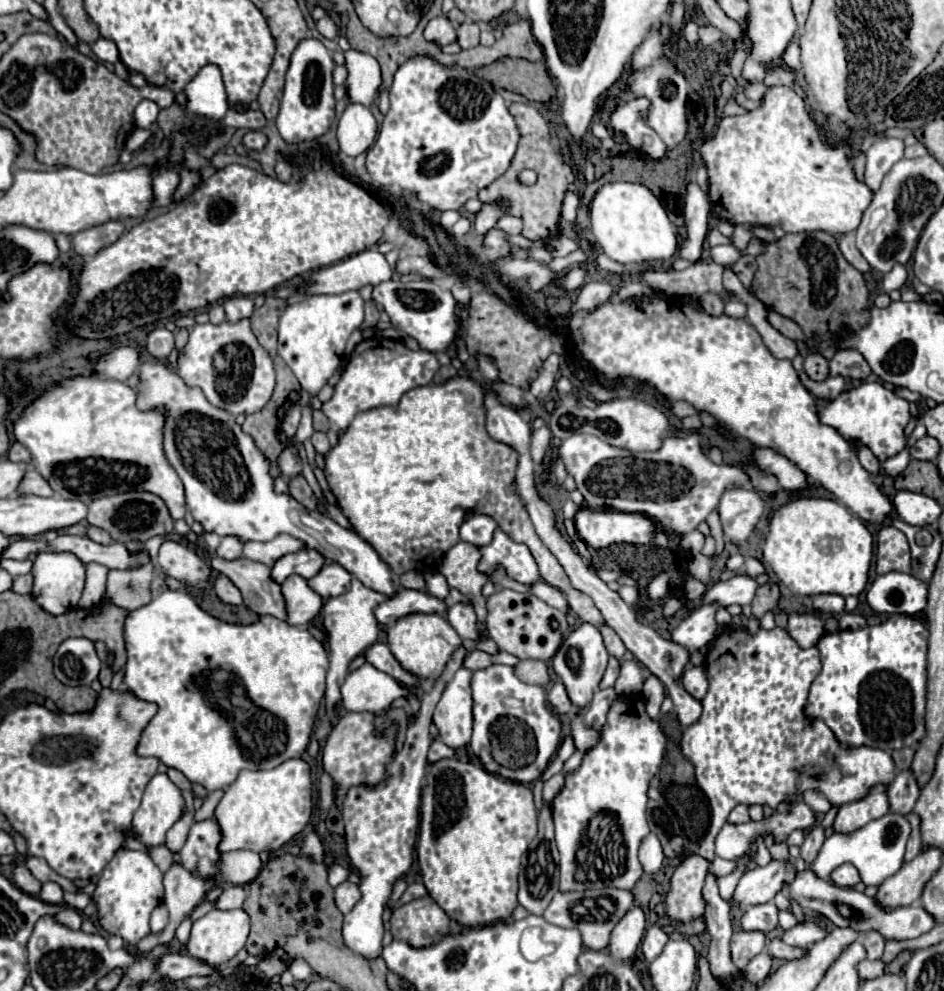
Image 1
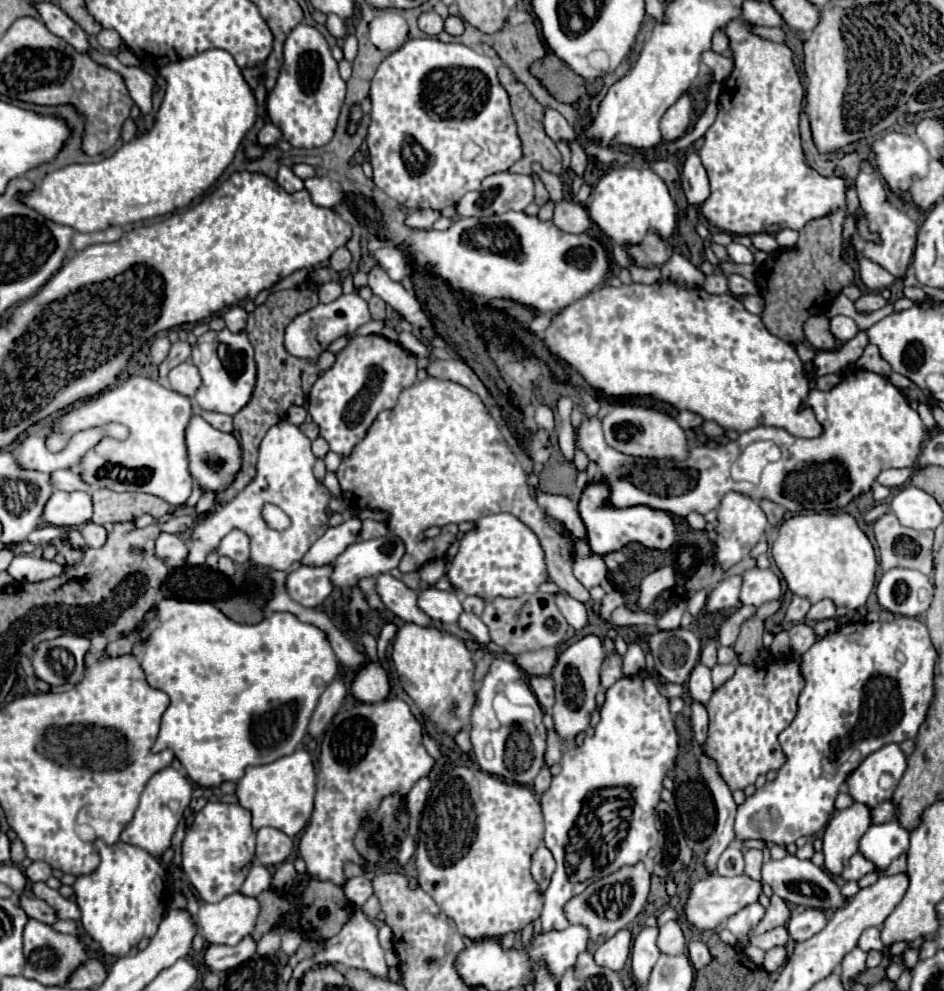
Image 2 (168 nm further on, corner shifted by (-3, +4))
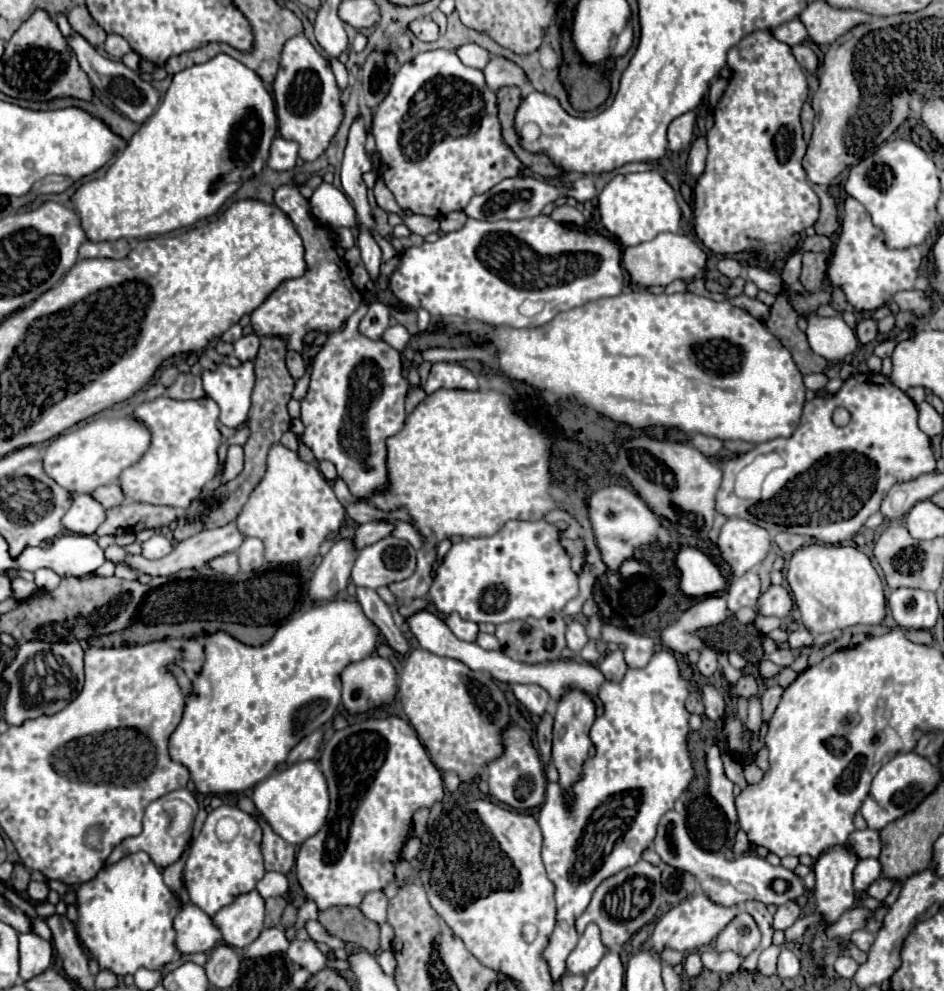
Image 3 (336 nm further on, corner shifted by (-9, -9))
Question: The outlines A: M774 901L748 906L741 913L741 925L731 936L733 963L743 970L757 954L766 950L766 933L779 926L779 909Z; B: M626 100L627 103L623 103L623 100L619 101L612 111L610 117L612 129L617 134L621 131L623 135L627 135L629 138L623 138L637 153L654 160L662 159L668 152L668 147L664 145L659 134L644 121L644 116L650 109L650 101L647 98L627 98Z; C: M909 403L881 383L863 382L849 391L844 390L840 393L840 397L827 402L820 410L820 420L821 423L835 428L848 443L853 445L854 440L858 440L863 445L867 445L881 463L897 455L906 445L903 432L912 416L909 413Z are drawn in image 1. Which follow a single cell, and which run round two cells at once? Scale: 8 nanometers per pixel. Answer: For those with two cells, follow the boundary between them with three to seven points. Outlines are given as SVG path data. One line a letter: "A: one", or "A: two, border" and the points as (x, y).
A: two, border (738, 928), (760, 930), (765, 933)
B: one
C: one

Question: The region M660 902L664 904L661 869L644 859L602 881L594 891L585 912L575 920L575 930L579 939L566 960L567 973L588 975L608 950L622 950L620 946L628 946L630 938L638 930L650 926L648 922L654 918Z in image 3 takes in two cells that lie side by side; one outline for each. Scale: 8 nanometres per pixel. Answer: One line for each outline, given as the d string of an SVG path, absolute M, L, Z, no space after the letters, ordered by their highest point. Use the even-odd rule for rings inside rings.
M644 859L635 866L621 870L619 874L602 881L586 907L586 910L575 920L575 930L579 935L587 929L588 924L598 926L601 941L607 950L622 950L630 943L630 938L641 930L650 926L648 922L654 918L660 902L664 904L661 891L661 869Z
M593 923L588 924L583 934L579 935L574 950L568 955L566 960L567 973L588 975L607 951L606 946L601 941L598 926L593 925Z

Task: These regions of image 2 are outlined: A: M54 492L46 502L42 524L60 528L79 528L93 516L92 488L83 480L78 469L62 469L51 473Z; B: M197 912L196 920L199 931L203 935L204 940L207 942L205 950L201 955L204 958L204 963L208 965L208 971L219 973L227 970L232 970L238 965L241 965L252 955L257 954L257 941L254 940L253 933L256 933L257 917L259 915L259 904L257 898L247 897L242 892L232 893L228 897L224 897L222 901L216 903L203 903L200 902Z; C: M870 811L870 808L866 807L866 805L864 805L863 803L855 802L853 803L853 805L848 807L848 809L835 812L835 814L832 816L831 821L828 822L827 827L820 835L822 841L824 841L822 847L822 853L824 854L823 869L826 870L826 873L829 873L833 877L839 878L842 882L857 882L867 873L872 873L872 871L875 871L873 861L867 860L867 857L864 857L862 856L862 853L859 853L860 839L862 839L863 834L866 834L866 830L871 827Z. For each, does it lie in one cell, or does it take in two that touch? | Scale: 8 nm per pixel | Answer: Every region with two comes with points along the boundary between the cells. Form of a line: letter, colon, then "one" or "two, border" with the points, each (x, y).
A: two, border (55, 490), (84, 490), (89, 493)
B: two, border (252, 934), (246, 934), (233, 945), (215, 943), (207, 945)
C: two, border (858, 852), (844, 864), (839, 878)

